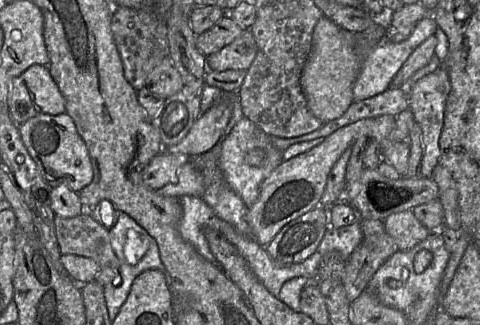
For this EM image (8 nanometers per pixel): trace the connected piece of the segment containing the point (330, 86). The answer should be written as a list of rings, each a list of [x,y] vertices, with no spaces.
[[[323,16],[312,35],[312,47],[300,76],[311,112],[323,123],[342,116],[353,102],[353,86],[362,63],[362,50],[388,38],[388,28],[374,23],[362,32],[349,32]]]

